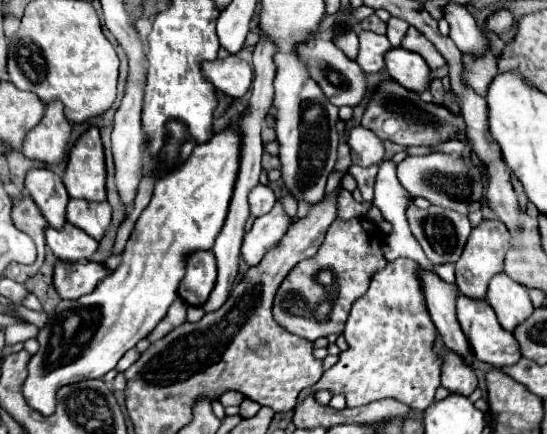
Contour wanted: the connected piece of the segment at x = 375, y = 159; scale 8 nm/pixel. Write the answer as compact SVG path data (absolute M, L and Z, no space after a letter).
M353 127L349 131L347 143L351 147L351 155L353 155L355 165L361 165L361 167L379 165L385 157L383 141L373 131L369 131L365 127Z

